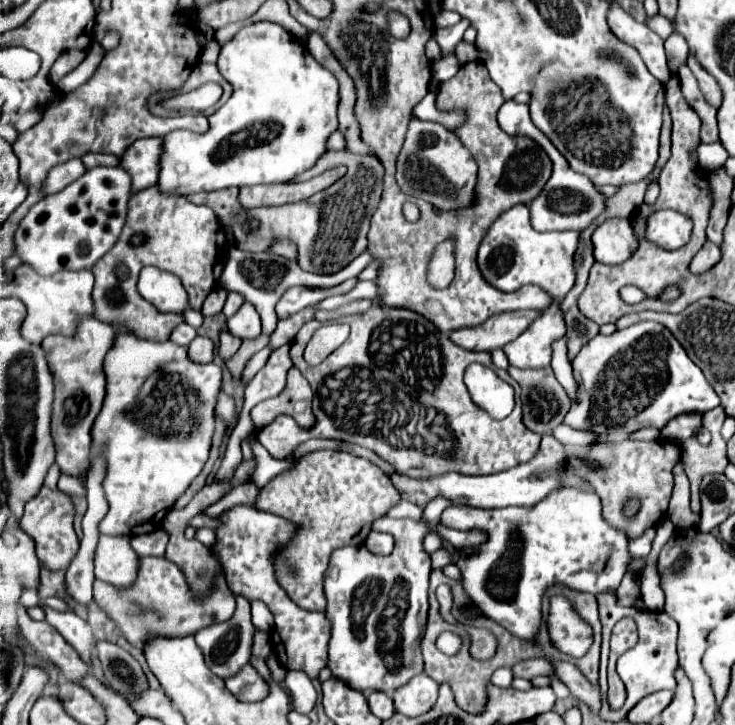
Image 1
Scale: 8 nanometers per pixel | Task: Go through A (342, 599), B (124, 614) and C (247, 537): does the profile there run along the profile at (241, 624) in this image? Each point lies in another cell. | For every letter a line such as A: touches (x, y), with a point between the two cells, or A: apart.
A: apart
B: touches (221, 622)
C: touches (243, 596)

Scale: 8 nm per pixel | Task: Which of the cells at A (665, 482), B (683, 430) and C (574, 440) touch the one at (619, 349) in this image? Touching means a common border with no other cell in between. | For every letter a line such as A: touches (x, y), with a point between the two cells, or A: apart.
A: touches (612, 437)
B: touches (680, 415)
C: touches (581, 430)

